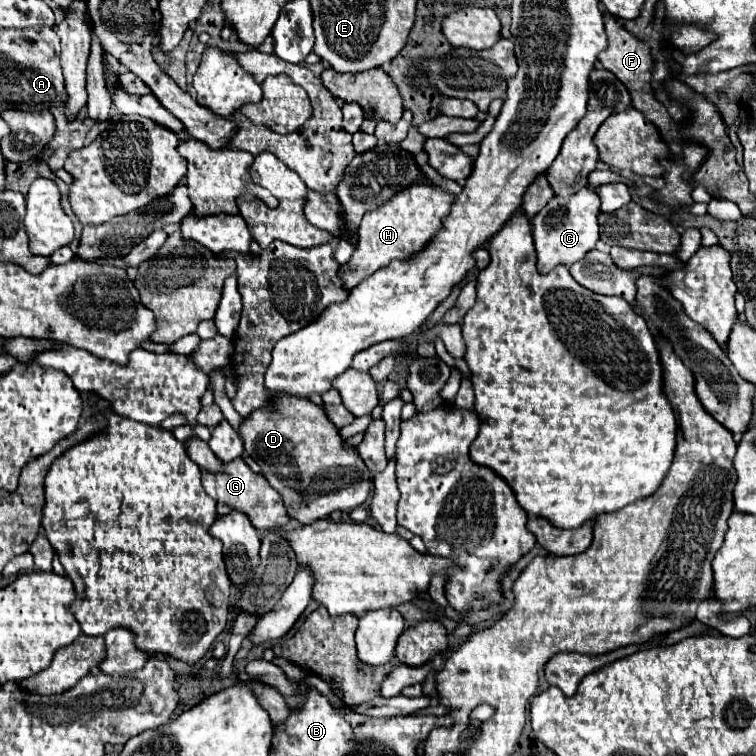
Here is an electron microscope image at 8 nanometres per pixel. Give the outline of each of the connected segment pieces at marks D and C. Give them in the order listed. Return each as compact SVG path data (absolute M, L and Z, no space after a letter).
M276 396L274 406L262 406L246 416L240 424L238 434L244 440L246 454L260 464L264 478L270 482L270 486L274 486L274 490L280 492L288 516L298 520L300 524L328 518L336 510L350 512L364 504L372 492L372 474L370 470L366 470L362 458L352 448L342 446L338 428L328 422L324 410L320 410L320 406L312 404L308 398Z
M582 188L576 194L564 198L552 198L532 218L532 238L536 248L536 268L540 274L548 274L556 266L570 266L584 258L598 242L598 196L590 188Z

